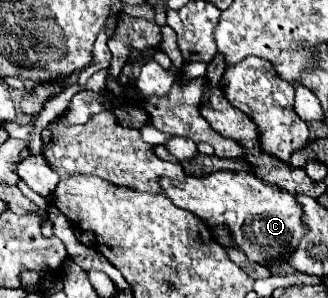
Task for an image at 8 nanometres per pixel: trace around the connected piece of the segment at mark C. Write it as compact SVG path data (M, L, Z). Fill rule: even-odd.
M212 171L202 177L188 175L182 181L158 177L158 183L164 195L168 195L176 207L198 215L208 225L228 225L236 247L242 249L250 261L276 265L288 257L292 249L296 249L300 235L304 235L304 225L300 223L302 213L294 195L264 185L264 181L260 181L254 173Z

